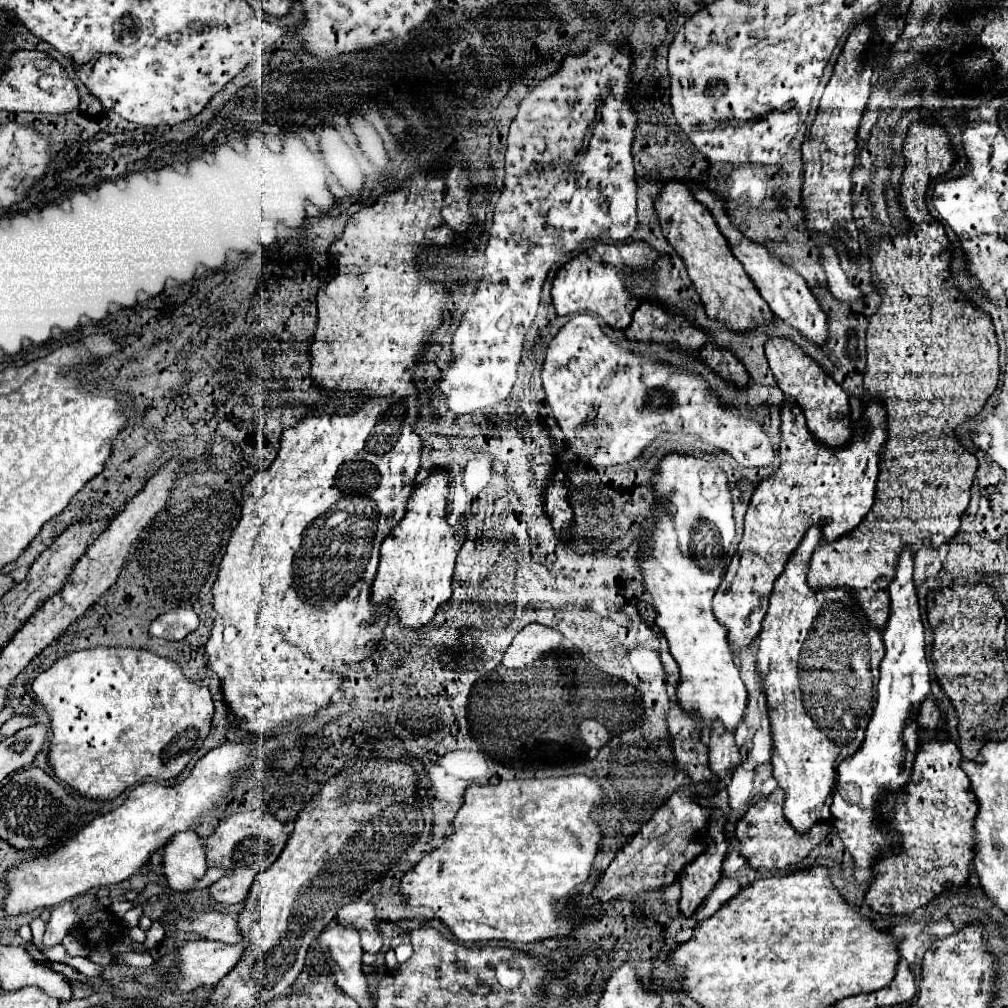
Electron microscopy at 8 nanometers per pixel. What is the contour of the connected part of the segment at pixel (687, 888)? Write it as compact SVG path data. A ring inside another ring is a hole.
M710 851L700 853L692 865L688 865L680 875L682 897L680 911L684 917L692 917L706 895L714 889L722 873L722 855L710 855Z

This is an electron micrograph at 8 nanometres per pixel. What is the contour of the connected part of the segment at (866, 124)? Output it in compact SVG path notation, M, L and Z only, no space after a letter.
M866 107L866 113L862 115L862 123L860 123L860 129L858 129L858 149L862 151L866 141L870 139L872 135L872 129L876 127L878 123L878 117L880 117L880 109L876 107Z

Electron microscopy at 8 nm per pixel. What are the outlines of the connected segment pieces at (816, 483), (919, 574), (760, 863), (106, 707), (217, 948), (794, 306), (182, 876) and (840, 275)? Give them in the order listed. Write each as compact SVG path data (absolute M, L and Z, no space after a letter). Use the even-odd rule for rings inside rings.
M850 395L850 423L852 423L852 435L848 443L842 447L826 447L820 443L812 431L806 425L804 413L798 405L792 405L792 401L784 401L780 407L780 465L774 473L764 477L746 511L746 521L744 521L744 537L740 541L740 547L736 555L732 557L726 575L722 577L722 583L714 595L714 615L718 621L722 621L728 629L728 639L730 639L730 649L742 651L750 645L750 641L760 633L762 619L768 609L768 599L774 589L774 581L780 577L782 569L786 567L790 555L796 551L798 543L802 541L804 533L812 527L822 523L824 529L824 541L834 541L840 535L852 531L864 515L870 511L874 503L874 489L876 489L876 479L878 479L878 465L880 465L880 455L882 447L886 443L886 407L880 401L874 399L864 399L864 395ZM860 427L866 427L862 433Z
M924 541L922 549L914 557L914 575L916 575L916 587L922 585L924 579L930 575L936 575L942 569L942 557L936 547L932 547L930 541Z
M778 787L766 799L760 799L758 803L754 803L736 825L734 835L740 841L740 853L748 859L752 869L788 867L792 863L802 861L812 851L812 847L818 843L816 839L810 839L808 835L796 833L796 829L788 823L788 819L782 813L782 803L784 803L784 791Z
M94 647L58 659L32 683L34 695L44 703L52 719L52 747L48 761L60 781L90 799L114 799L130 787L130 773L138 783L144 777L174 779L190 763L206 739L214 703L208 687L188 681L178 663L146 649Z
M188 941L180 949L180 963L176 973L176 991L186 993L200 985L216 985L242 959L246 945L228 945L222 941Z
M698 189L694 197L696 197L700 203L704 203L704 205L712 211L712 215L714 215L714 219L716 219L716 223L718 223L722 235L728 239L728 243L730 243L730 247L732 247L732 251L734 251L734 257L744 265L748 277L752 279L754 287L756 287L758 293L764 297L764 301L770 305L772 313L774 313L776 317L780 317L784 323L788 323L790 327L798 329L804 337L808 337L808 339L812 339L814 343L822 345L822 343L826 341L826 313L822 311L820 303L816 301L816 297L814 297L812 291L808 289L806 281L804 281L796 271L792 271L790 267L782 265L776 257L772 257L762 245L756 245L756 243L748 241L748 239L728 221L726 213L724 213L724 203L722 203L720 199L716 199L710 191Z
M184 831L176 835L170 847L162 849L162 857L166 863L166 879L174 891L194 891L196 883L208 869L204 847L200 837L194 831Z
M822 247L822 257L824 257L824 267L826 267L826 275L828 275L828 287L832 291L832 295L840 301L856 301L862 295L860 287L852 285L852 281L846 279L844 271L840 269L836 251L832 247Z

